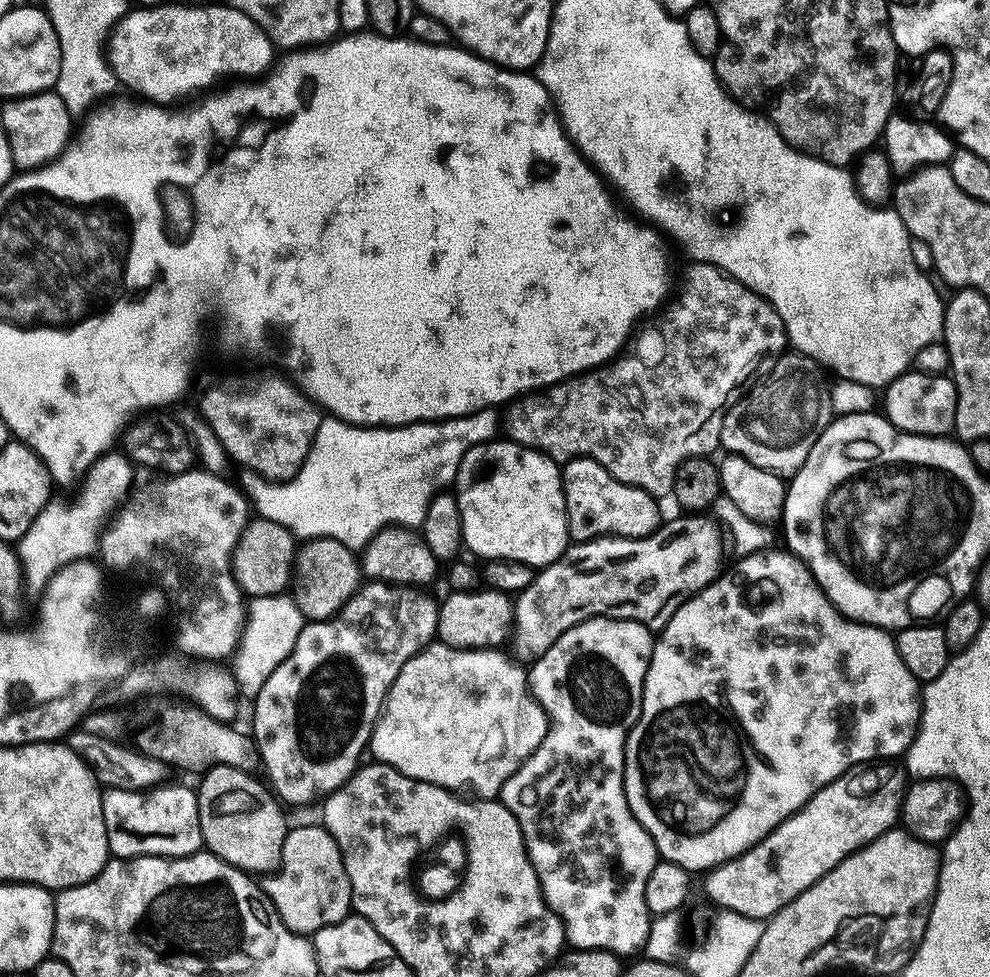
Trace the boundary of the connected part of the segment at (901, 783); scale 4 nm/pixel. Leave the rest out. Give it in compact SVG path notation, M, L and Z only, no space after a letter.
M869 763L859 770L844 773L822 790L818 790L818 794L810 797L793 816L783 820L765 840L760 840L754 847L745 850L741 856L735 856L733 860L711 869L703 877L705 894L717 904L717 909L737 912L750 919L767 921L768 917L782 910L782 906L798 898L802 890L814 886L818 878L834 870L838 862L842 862L862 846L874 842L874 838L878 838L884 832L897 827L901 819L900 805L904 803L906 776L901 769L900 773L892 764L895 763Z

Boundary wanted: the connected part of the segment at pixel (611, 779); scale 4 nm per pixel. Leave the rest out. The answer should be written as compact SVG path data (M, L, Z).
M592 616L580 624L574 625L570 630L550 646L541 656L537 656L528 672L530 691L536 700L544 707L544 713L548 715L548 733L546 738L526 758L522 765L502 786L498 797L500 803L504 804L510 814L518 822L518 826L524 835L528 857L532 859L534 870L540 879L540 888L544 891L544 901L556 911L560 921L564 923L564 934L569 945L572 944L577 950L586 948L601 948L604 952L614 952L621 958L627 958L631 952L639 953L647 942L648 931L652 920L646 906L646 881L650 878L650 870L658 863L658 853L650 834L634 818L630 806L626 802L626 790L624 789L624 747L628 741L628 732L638 722L642 710L642 698L644 697L644 683L652 657L652 646L654 643L653 629L645 624L639 624L633 620L611 620L609 616Z

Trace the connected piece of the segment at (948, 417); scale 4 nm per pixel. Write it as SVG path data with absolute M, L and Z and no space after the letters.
M915 370L903 372L883 389L882 412L899 432L947 437L956 427L956 387L951 375L931 376Z

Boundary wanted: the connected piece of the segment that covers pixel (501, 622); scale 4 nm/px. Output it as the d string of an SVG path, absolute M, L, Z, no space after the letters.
M473 590L470 592L447 593L448 597L439 601L436 636L439 643L451 648L482 648L496 650L500 644L509 643L514 632L516 610L514 600L509 593L491 590Z

